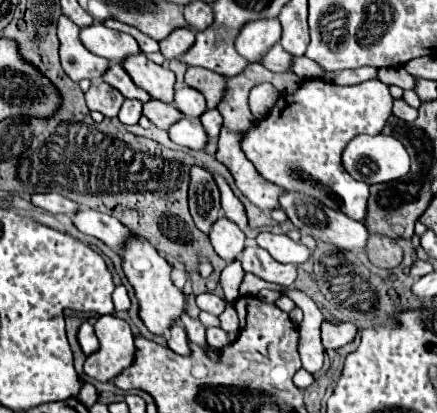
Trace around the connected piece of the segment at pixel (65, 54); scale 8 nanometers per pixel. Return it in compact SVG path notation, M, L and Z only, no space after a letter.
M60 16L58 22L58 38L60 38L60 66L72 82L94 80L104 76L110 62L88 52L78 38L80 28L68 18Z

